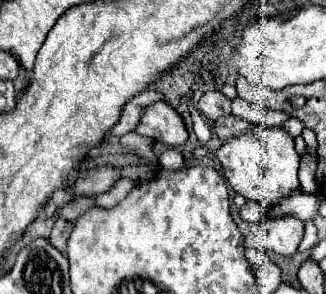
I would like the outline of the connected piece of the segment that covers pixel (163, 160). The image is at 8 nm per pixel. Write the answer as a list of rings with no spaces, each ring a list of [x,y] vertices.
[[[167,149],[165,153],[161,153],[159,163],[161,163],[165,169],[177,171],[177,169],[183,167],[183,155],[181,155],[181,151],[177,151],[177,149]]]

